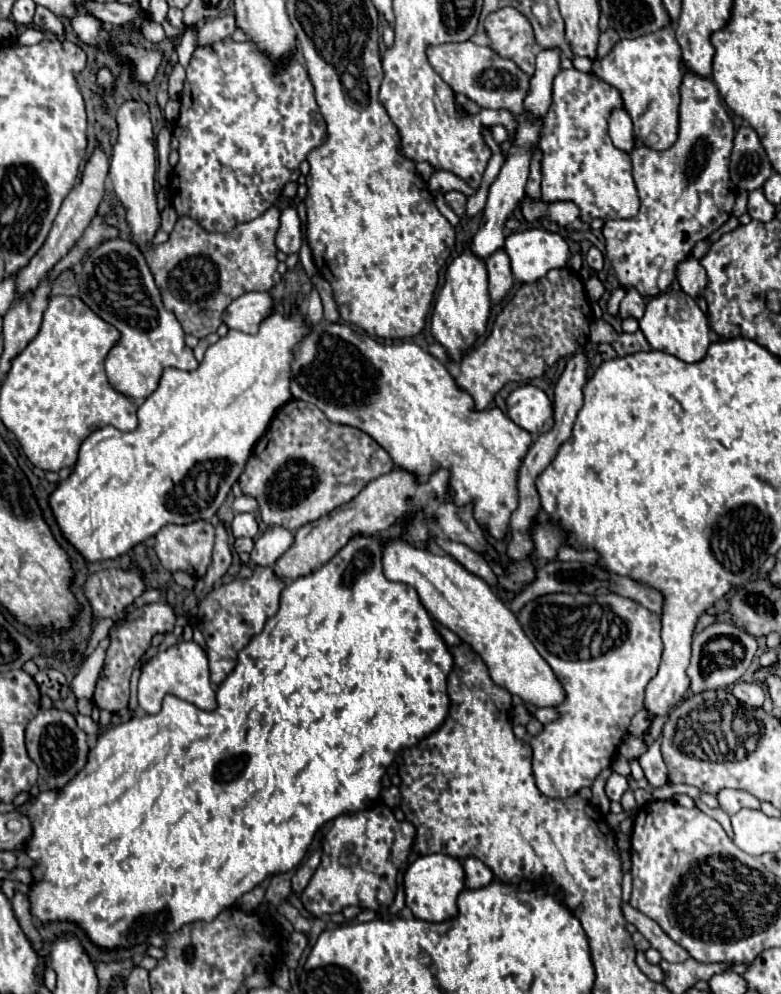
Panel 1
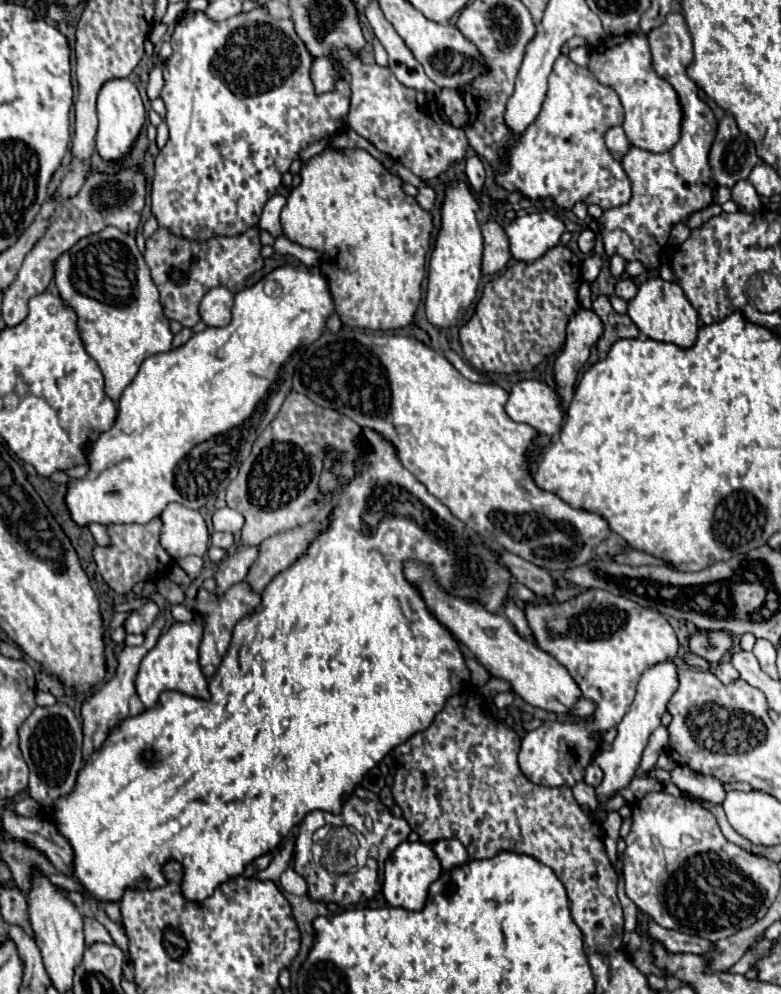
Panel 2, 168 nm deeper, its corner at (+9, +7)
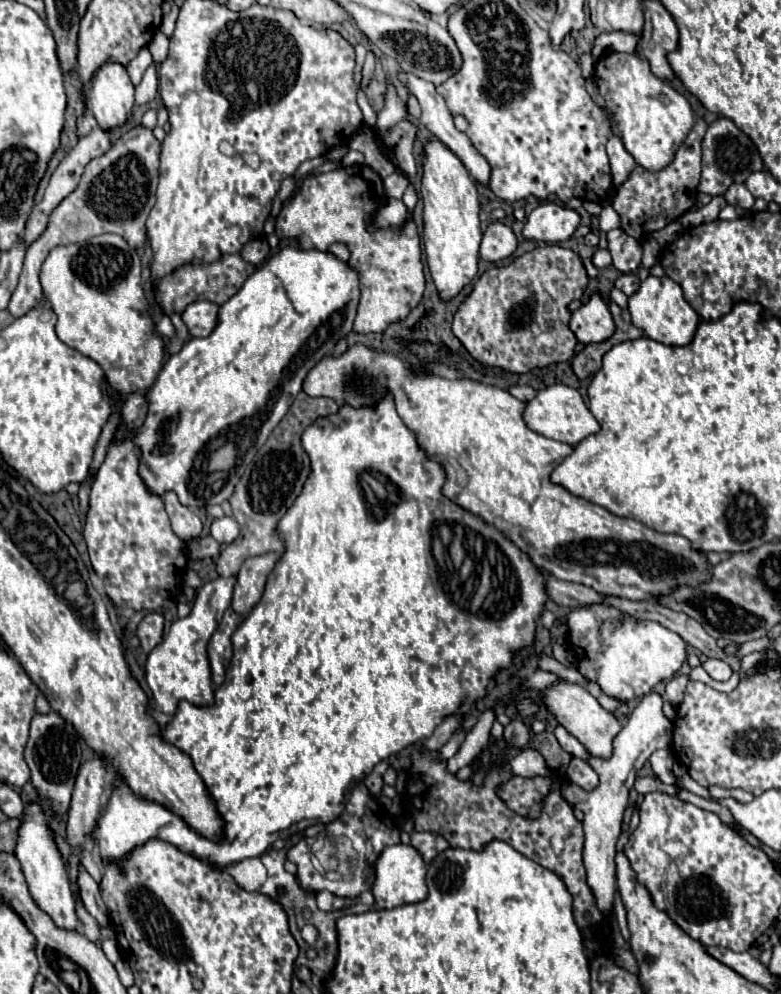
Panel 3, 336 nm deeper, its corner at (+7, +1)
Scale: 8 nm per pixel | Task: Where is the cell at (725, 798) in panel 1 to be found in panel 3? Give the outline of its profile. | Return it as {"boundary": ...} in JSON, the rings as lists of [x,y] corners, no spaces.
{"boundary":[[[657,750],[657,752],[653,752],[653,754],[651,754],[651,758],[649,758],[649,762],[651,762],[651,766],[653,766],[655,776],[657,776],[663,784],[683,788],[683,786],[677,782],[675,774],[671,772],[671,764],[669,764],[669,750]]]}

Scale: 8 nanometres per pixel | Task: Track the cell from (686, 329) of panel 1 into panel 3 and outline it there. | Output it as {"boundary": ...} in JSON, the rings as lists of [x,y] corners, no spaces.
{"boundary":[[[649,276],[645,282],[641,282],[639,292],[629,298],[629,312],[631,312],[633,324],[641,328],[647,338],[667,346],[687,346],[693,340],[697,326],[701,322],[695,310],[683,300],[681,288],[669,276],[663,276],[663,278]]]}

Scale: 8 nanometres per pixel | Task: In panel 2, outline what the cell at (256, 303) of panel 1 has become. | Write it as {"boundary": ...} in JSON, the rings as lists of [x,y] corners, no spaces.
{"boundary":[[[217,286],[209,290],[201,304],[199,304],[199,316],[207,326],[227,326],[231,320],[231,308],[233,308],[233,294]]]}

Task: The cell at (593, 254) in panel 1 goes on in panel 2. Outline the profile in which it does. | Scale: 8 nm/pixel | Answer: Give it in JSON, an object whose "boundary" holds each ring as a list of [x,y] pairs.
{"boundary":[[[591,228],[583,230],[579,236],[579,250],[585,254],[591,254],[593,252],[593,240],[595,240],[595,232]]]}

